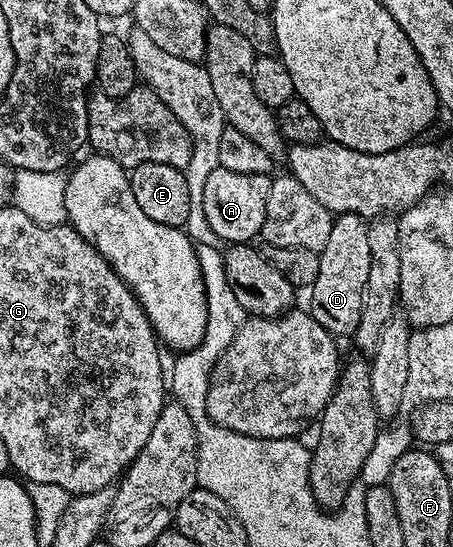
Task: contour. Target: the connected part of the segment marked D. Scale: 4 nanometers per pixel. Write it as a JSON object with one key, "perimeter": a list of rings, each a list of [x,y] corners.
{"perimeter":[[[359,214],[337,215],[332,224],[332,233],[328,235],[328,244],[318,254],[320,260],[320,272],[316,272],[316,280],[309,287],[310,306],[308,313],[321,324],[328,333],[335,336],[353,336],[360,324],[361,304],[363,303],[364,284],[367,283],[371,253],[368,250],[369,225],[367,219],[361,218]]]}

